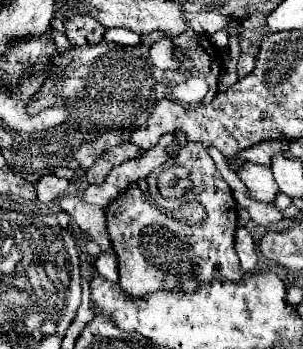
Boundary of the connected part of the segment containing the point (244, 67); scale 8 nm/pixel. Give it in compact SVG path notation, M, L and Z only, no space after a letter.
M243 53L243 55L239 57L239 61L237 61L237 75L243 79L245 75L249 75L249 73L253 71L253 65L255 65L255 57Z

